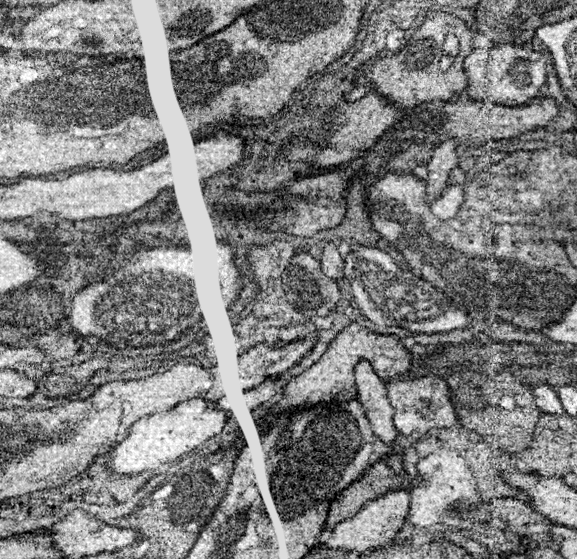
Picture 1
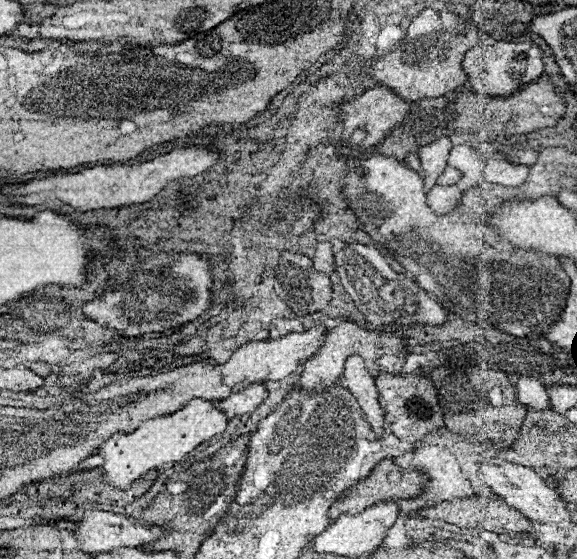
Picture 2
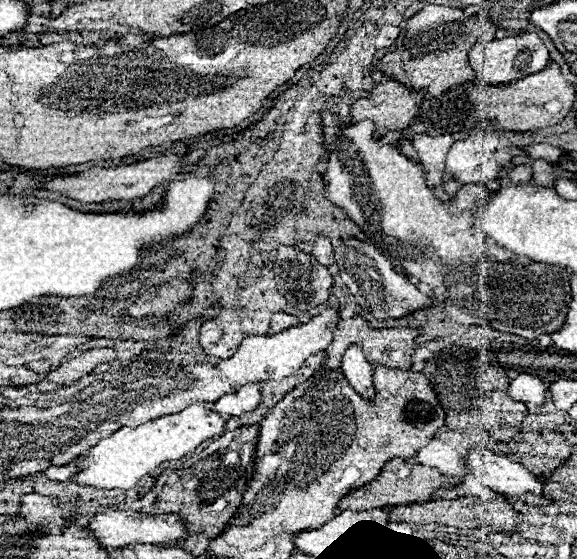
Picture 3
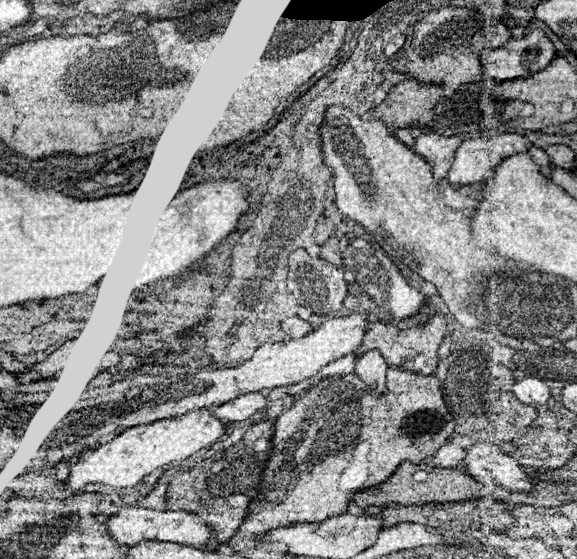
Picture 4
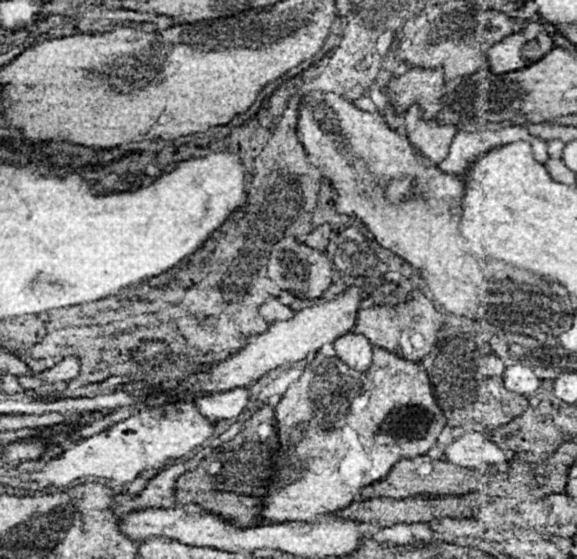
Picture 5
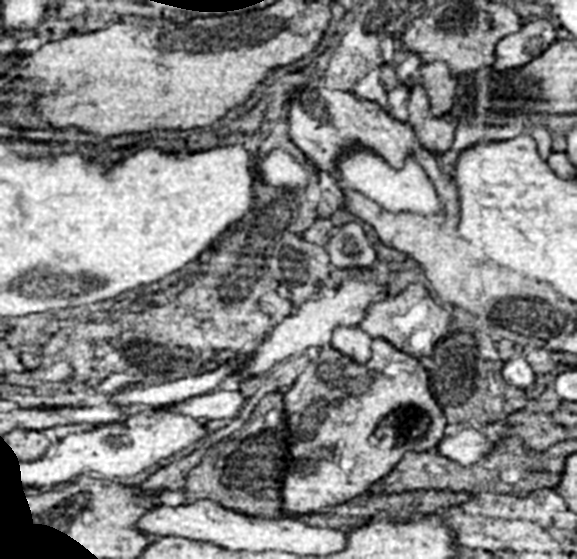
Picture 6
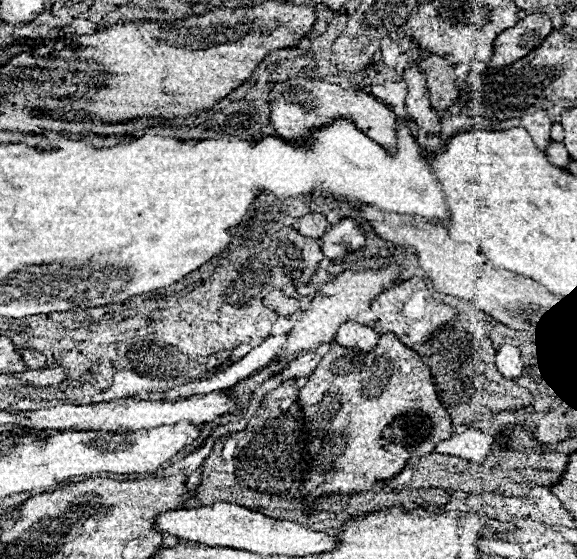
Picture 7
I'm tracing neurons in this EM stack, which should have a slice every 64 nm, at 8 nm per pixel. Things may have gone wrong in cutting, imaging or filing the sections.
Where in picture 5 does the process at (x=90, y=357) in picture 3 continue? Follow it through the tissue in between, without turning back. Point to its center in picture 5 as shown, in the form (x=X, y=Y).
(x=69, y=369)

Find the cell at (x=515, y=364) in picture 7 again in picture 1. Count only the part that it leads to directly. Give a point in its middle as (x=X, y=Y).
(x=546, y=399)

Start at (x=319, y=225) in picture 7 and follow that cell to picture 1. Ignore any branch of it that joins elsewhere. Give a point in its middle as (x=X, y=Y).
(x=332, y=261)

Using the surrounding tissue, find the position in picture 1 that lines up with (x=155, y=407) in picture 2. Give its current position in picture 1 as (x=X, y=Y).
(x=147, y=408)

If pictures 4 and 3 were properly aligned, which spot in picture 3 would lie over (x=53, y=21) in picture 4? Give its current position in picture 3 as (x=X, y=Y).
(x=57, y=24)

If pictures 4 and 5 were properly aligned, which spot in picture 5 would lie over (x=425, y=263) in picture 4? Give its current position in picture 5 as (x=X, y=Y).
(x=415, y=257)

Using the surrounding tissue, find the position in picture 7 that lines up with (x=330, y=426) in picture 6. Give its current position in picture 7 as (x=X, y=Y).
(x=336, y=429)

